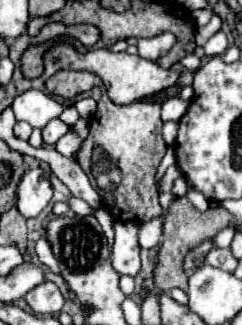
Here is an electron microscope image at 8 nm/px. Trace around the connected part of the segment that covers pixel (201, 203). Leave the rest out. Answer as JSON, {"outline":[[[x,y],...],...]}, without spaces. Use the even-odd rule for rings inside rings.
{"outline":[[[188,183],[188,193],[186,193],[186,197],[188,197],[188,201],[190,201],[200,213],[204,213],[204,211],[208,209],[208,201],[206,201],[206,197],[204,197],[202,193],[198,193],[198,191],[194,191],[194,189],[190,187],[190,183]]]}

